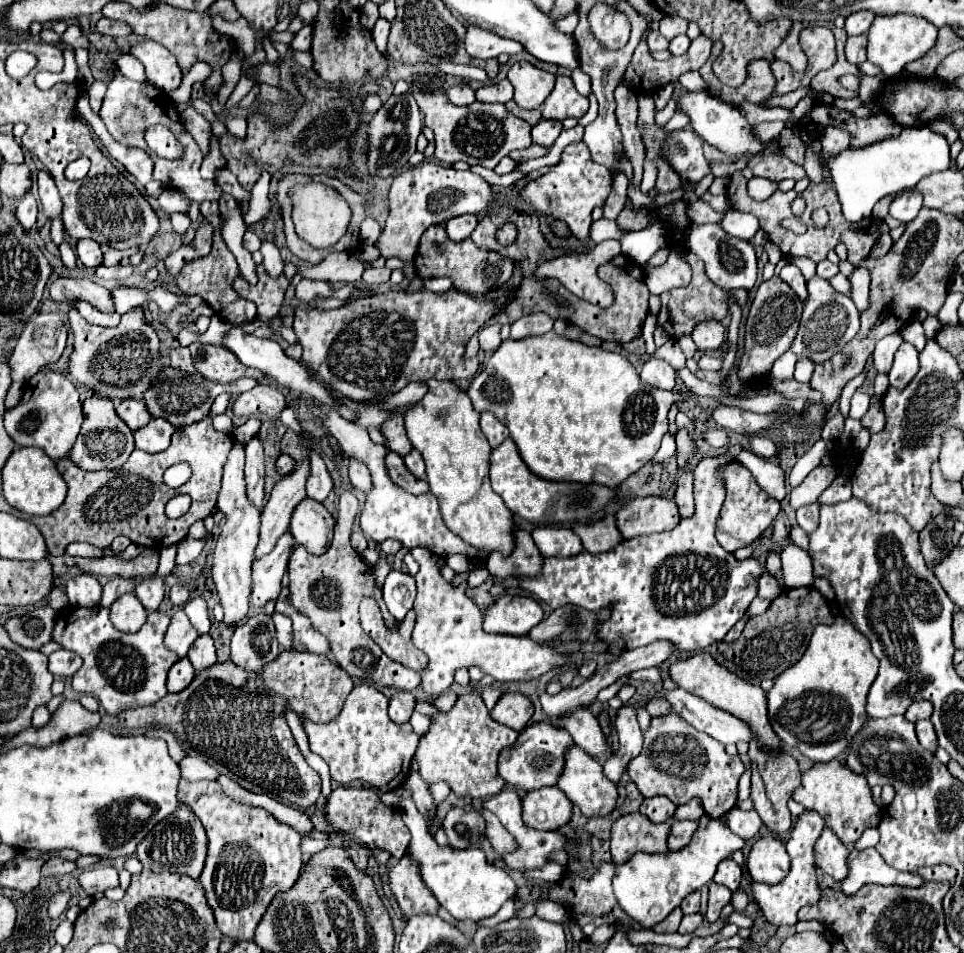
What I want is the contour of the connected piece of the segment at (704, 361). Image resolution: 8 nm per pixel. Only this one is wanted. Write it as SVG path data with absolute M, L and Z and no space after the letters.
M703 355L703 357L699 359L699 367L701 367L703 371L719 371L719 369L721 369L721 361L723 361L723 357L715 359L715 357Z

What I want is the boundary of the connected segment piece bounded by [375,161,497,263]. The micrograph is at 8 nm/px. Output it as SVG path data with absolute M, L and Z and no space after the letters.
M423 161L421 165L409 167L395 177L389 191L389 217L385 229L375 241L375 247L385 259L397 257L403 263L413 263L417 243L429 225L445 223L451 217L465 213L483 213L489 209L495 197L497 193L491 189L491 185L485 183L483 177L471 171L457 171L453 167L441 167L437 163Z

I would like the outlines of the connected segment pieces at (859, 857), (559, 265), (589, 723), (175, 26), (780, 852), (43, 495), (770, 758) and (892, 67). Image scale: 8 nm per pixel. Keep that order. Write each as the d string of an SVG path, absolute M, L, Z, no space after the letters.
M853 849L847 857L847 879L843 879L841 889L847 895L857 893L867 883L879 885L901 885L901 887L919 887L923 879L917 873L903 873L889 867L875 849Z
M609 239L609 241L603 241L599 243L595 249L591 249L589 253L569 253L569 255L563 255L563 257L557 257L545 265L539 267L537 271L537 279L547 279L547 277L557 277L561 283L574 295L584 299L595 305L606 308L613 304L614 294L611 291L611 287L601 281L597 277L597 267L601 263L607 263L609 259L613 259L615 255L621 253L621 247L619 247L619 241L617 239Z
M577 709L569 717L563 717L561 727L565 727L571 733L575 745L585 749L591 757L605 759L613 753L609 739L603 735L603 729L599 727L597 717L591 711Z
M155 1L153 7L149 7L147 11L135 11L135 7L131 7L129 3L107 3L103 7L103 15L109 17L109 19L123 21L129 27L133 27L133 33L137 33L145 39L157 41L163 47L167 47L175 55L183 73L187 73L197 61L207 63L211 67L211 75L207 77L207 81L203 81L203 89L209 95L217 93L221 89L221 85L225 83L223 75L221 75L221 67L225 63L229 63L235 45L233 45L229 35L223 35L223 33L213 29L209 15L199 13L199 11L175 9L175 7L169 7L167 3L161 3L161 1Z
M773 837L759 839L747 857L747 867L757 883L775 885L779 883L789 871L789 855L785 845Z
M21 447L9 455L3 467L3 497L13 509L27 515L49 515L65 501L65 493L67 485L55 467L55 461L39 447Z
M751 739L749 757L751 757L751 771L753 771L751 799L755 803L755 811L771 831L783 833L791 827L791 813L787 809L787 801L793 795L795 787L799 787L801 783L799 765L789 751L785 751L783 755L767 755L767 751L759 751L759 739Z
M877 15L867 37L867 59L881 67L887 77L891 77L901 73L911 61L917 61L931 51L937 41L937 27L927 23L927 19L919 19L917 15Z

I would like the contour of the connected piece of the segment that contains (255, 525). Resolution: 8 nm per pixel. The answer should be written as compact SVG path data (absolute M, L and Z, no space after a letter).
M235 443L229 459L223 469L223 485L217 499L217 509L225 513L225 527L215 543L213 551L213 579L221 599L221 607L225 609L225 623L237 625L249 613L249 595L251 595L251 563L255 559L255 547L259 543L259 511L247 501L245 495L245 479L243 479L243 445Z

